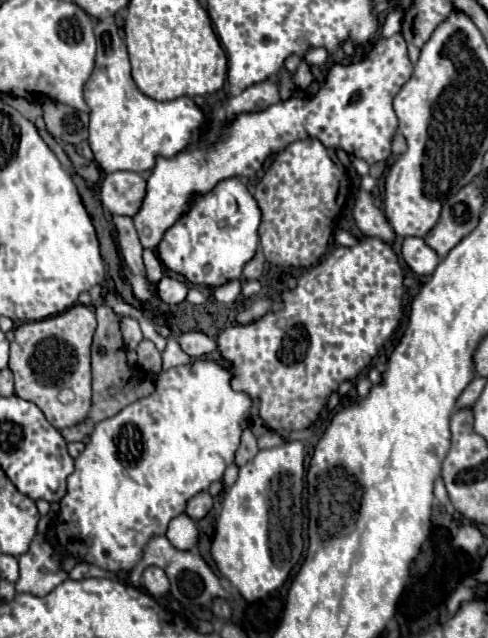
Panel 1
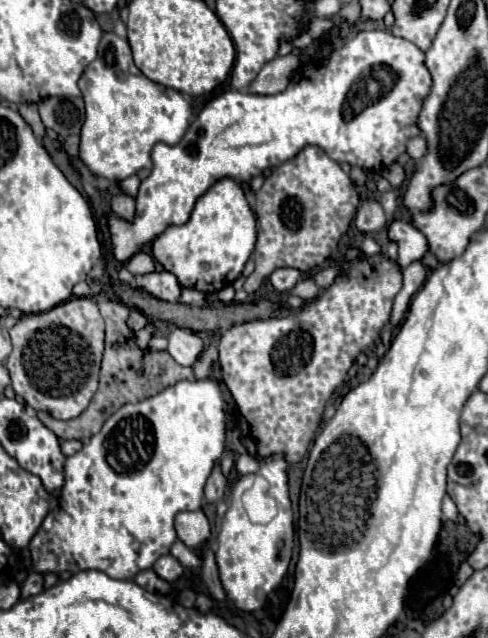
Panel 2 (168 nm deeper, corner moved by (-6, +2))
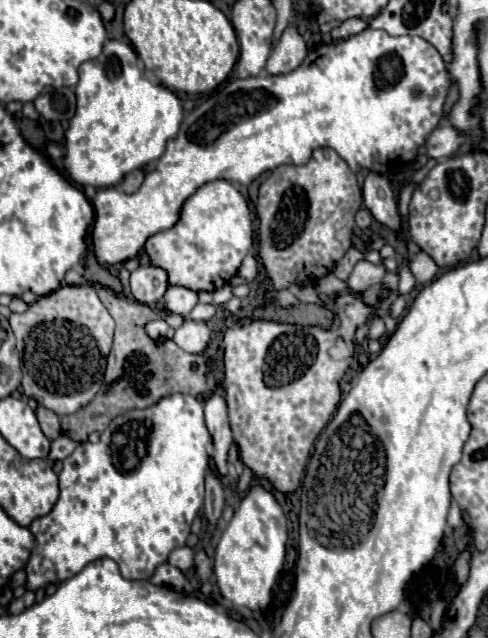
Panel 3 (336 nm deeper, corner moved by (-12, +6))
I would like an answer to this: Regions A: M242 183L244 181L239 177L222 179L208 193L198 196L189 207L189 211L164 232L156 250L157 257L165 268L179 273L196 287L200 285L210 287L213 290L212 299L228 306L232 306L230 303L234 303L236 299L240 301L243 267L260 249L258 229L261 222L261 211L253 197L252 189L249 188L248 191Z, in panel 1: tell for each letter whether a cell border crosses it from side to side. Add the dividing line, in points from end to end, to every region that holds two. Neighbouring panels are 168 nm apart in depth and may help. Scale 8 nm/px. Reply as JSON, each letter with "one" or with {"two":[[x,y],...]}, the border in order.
{"A":{"two":[[241,280],[233,278],[212,289]]}}

